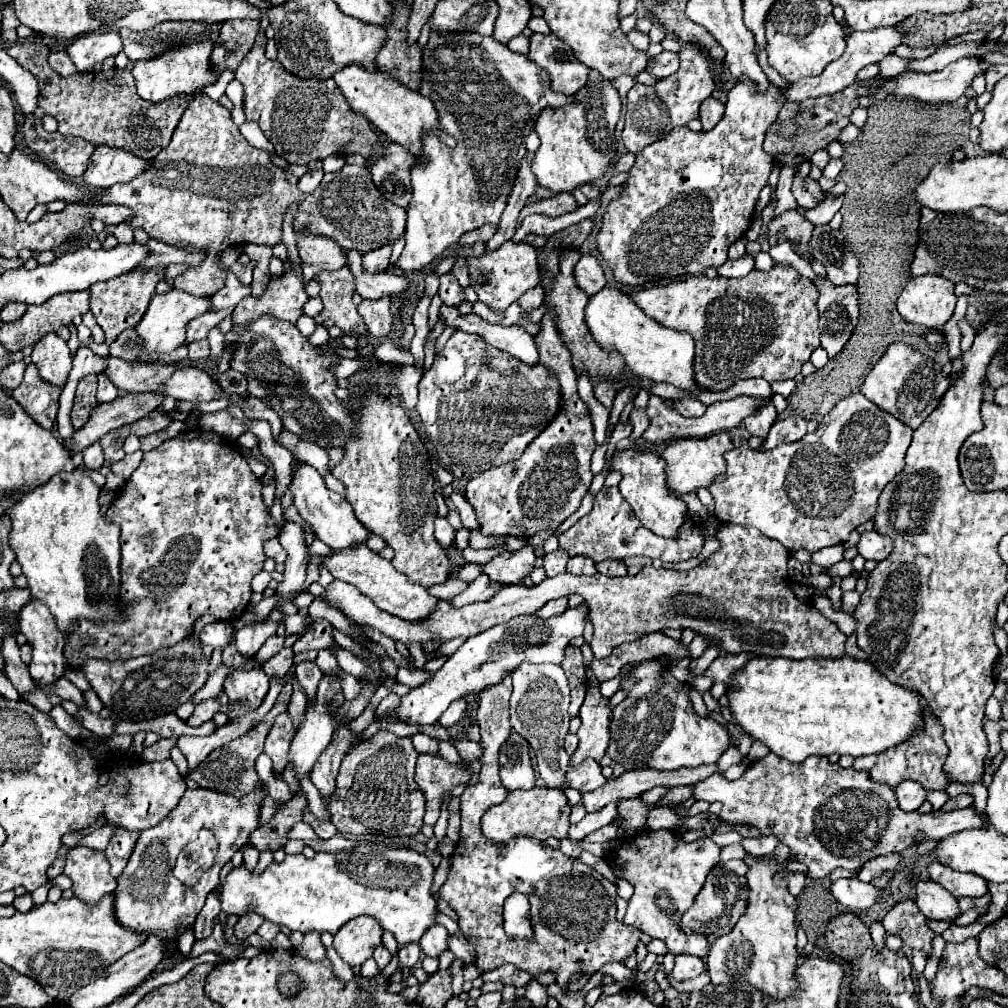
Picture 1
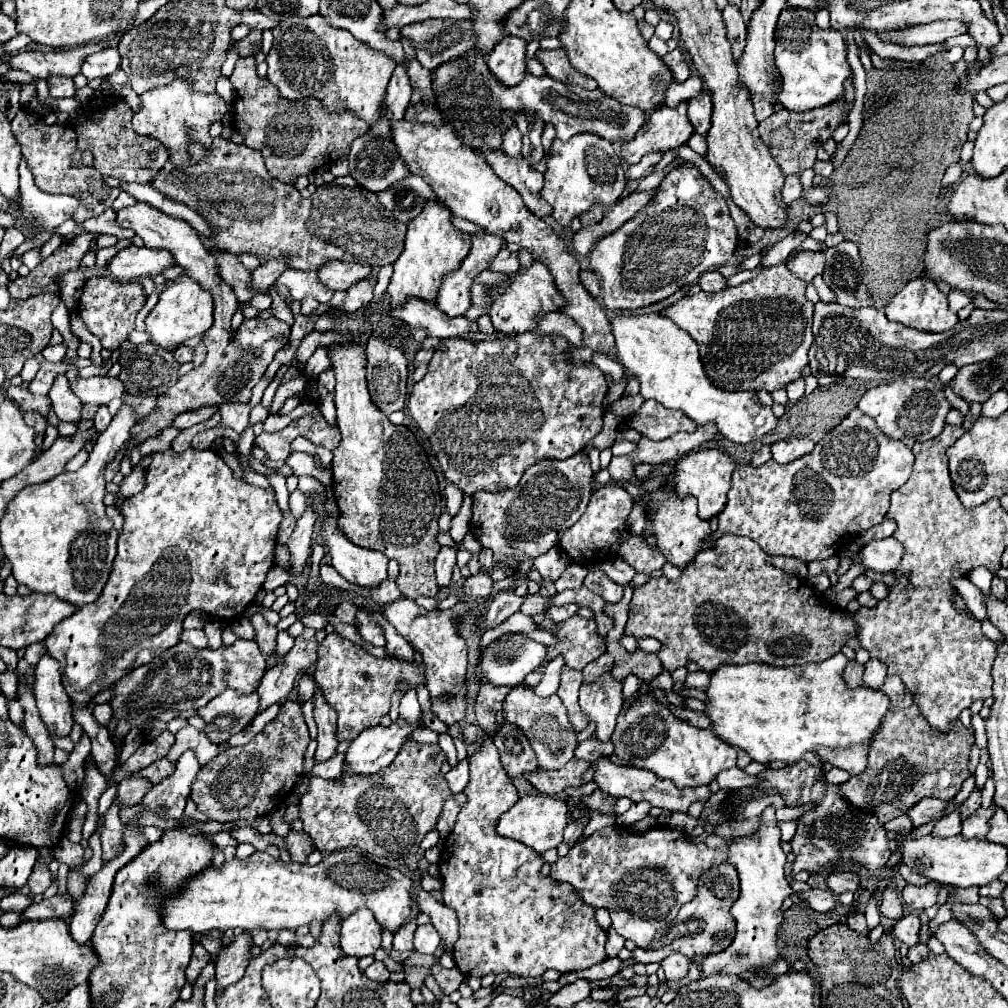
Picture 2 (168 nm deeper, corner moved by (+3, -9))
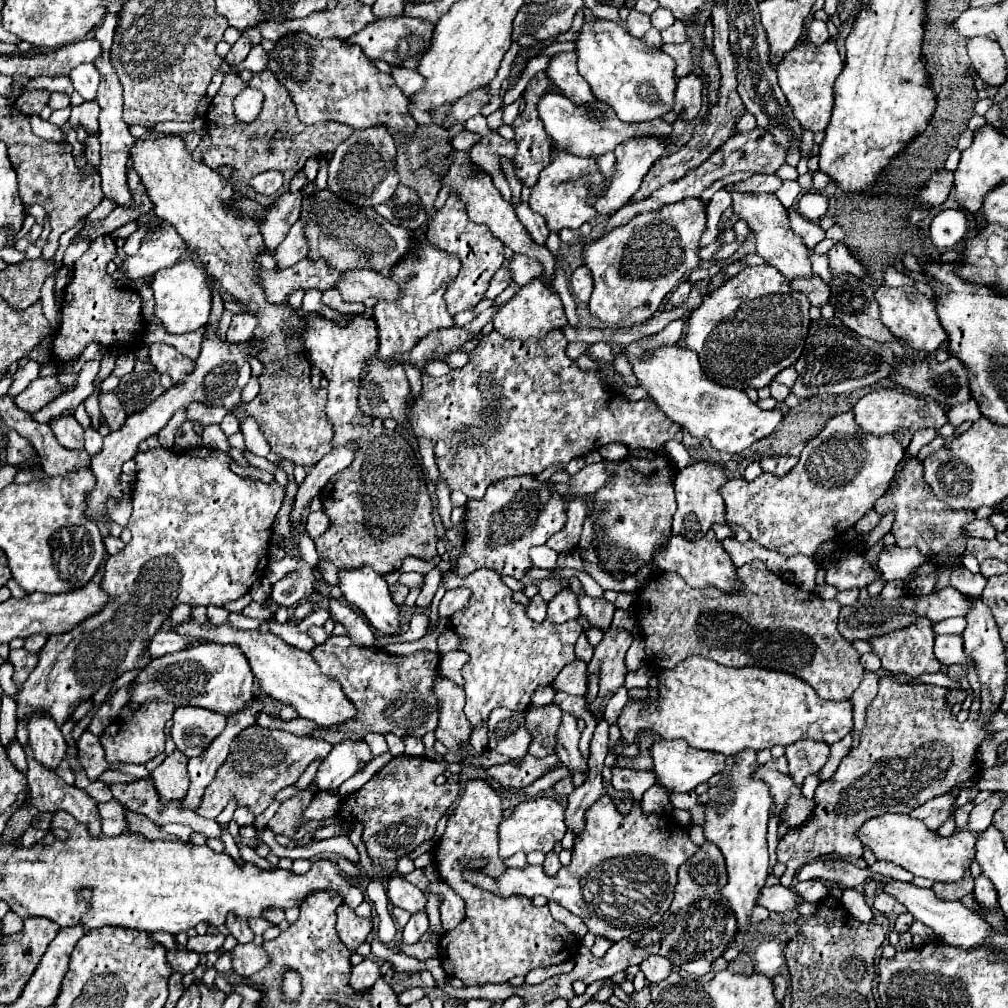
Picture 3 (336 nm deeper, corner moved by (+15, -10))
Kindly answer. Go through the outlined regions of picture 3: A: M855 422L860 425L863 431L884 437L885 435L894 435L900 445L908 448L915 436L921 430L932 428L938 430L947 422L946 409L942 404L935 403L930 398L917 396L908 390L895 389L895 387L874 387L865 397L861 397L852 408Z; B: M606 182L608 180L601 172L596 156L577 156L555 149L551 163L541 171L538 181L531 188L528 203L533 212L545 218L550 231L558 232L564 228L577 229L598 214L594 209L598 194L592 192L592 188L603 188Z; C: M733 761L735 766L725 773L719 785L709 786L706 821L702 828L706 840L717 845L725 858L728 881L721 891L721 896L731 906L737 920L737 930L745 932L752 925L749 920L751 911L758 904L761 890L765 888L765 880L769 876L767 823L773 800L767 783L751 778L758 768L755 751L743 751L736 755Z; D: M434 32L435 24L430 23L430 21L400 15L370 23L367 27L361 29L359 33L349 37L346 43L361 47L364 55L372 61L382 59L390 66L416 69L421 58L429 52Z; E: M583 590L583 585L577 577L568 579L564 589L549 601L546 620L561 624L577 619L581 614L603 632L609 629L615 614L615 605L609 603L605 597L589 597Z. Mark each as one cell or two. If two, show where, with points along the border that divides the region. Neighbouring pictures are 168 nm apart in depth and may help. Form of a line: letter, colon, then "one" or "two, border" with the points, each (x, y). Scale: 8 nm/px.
A: one
B: one
C: one
D: one
E: two, border (566, 583), (575, 594), (580, 613)

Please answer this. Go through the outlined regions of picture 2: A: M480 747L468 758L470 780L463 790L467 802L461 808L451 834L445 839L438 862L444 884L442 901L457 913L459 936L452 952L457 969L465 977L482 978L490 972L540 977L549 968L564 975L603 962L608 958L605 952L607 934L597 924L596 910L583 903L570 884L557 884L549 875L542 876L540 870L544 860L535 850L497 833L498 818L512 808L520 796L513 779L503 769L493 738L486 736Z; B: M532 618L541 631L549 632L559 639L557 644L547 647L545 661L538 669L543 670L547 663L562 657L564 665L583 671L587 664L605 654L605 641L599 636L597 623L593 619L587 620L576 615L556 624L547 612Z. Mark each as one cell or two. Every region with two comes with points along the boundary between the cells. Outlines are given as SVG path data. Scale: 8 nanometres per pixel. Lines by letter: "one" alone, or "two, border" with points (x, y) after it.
A: one
B: one

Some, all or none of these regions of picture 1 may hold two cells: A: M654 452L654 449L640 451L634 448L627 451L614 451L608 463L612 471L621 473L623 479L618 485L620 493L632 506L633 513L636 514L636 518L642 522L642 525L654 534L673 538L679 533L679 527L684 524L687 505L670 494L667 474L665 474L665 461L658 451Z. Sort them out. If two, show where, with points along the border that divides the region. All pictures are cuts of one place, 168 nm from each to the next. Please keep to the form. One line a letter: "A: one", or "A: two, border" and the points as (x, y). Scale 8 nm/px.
A: one

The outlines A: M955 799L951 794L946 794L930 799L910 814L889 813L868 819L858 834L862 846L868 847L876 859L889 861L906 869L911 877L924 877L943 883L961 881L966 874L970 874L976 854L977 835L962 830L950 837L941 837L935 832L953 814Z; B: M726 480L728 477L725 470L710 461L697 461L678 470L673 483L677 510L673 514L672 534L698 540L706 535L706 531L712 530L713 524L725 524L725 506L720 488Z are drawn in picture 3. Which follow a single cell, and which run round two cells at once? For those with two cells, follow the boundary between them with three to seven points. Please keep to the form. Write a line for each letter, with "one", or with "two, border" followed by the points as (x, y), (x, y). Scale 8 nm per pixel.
A: two, border (909, 815), (920, 820), (934, 831)
B: one

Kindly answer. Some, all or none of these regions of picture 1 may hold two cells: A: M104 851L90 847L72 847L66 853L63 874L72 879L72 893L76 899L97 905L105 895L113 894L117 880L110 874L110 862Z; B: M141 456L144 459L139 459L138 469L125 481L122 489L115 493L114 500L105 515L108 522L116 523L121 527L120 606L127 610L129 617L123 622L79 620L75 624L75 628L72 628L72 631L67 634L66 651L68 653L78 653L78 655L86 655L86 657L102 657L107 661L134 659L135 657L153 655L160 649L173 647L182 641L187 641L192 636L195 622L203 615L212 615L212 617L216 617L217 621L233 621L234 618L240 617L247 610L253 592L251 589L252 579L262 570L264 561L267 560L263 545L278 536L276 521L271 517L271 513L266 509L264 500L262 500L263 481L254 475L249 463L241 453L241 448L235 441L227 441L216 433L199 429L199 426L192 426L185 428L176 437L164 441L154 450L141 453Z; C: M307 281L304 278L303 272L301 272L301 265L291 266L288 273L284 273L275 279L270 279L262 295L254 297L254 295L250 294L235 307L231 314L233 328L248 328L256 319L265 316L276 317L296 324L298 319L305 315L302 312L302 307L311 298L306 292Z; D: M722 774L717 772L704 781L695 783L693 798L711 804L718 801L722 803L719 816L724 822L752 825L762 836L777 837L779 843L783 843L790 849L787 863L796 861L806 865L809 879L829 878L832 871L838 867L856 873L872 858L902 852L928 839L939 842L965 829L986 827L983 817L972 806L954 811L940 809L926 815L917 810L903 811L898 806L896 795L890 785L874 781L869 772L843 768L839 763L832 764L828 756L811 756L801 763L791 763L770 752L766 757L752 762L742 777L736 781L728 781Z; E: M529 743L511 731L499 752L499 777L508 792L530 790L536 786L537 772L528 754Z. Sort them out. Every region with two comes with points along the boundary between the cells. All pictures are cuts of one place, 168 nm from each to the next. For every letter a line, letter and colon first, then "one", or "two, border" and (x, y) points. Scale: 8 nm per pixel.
A: one
B: one
C: one
D: one
E: one

